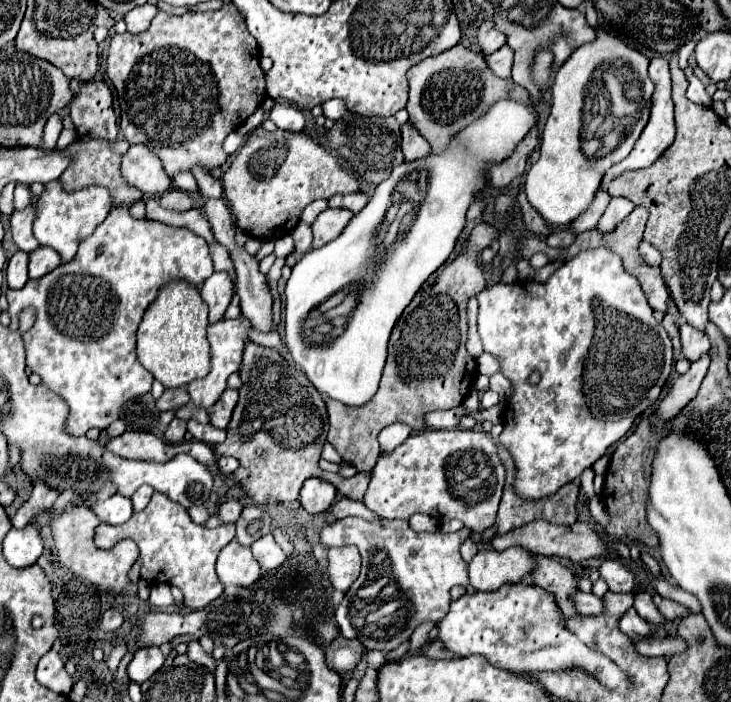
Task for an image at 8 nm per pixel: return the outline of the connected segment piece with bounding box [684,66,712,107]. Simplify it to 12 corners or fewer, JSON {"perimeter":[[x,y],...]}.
{"perimeter":[[685,68],[688,80],[686,98],[698,105],[711,106],[711,96],[694,75]]}

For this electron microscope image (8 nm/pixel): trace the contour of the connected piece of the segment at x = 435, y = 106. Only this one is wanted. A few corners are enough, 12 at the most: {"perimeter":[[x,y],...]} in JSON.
{"perimeter":[[464,45],[408,71],[412,125],[442,153],[498,99],[528,91]]}

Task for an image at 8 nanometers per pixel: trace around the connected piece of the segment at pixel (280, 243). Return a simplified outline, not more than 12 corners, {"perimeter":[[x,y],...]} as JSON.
{"perimeter":[[290,235],[276,239],[276,257],[286,257],[294,251],[294,241]]}

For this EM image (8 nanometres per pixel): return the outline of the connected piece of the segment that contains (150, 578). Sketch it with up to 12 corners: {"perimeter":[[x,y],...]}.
{"perimeter":[[154,493],[124,525],[96,527],[94,543],[140,547],[140,577],[176,585],[204,609],[224,585],[216,557],[234,525],[206,529]]}

